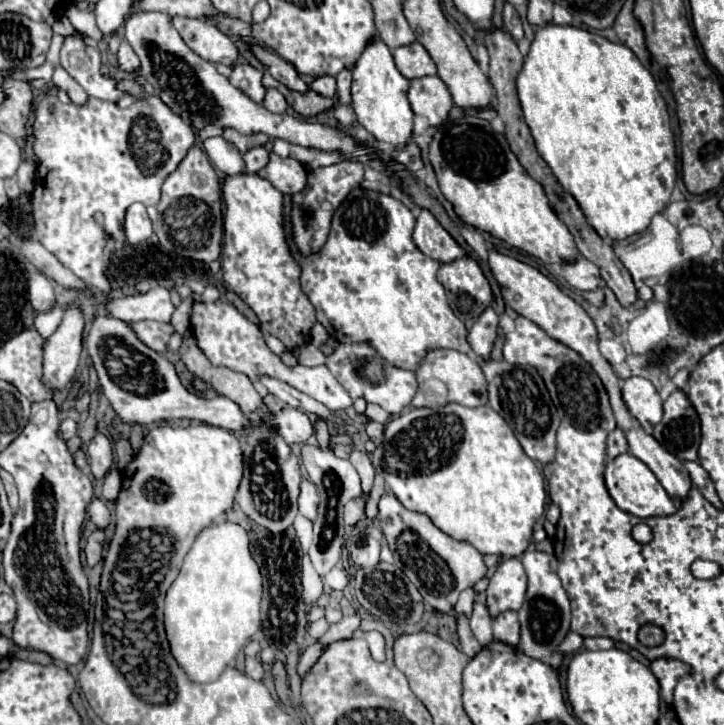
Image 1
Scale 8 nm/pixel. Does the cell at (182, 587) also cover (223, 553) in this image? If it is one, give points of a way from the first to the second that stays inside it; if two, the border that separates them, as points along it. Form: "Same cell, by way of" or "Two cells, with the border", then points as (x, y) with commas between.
Same cell, by way of (208, 578)

